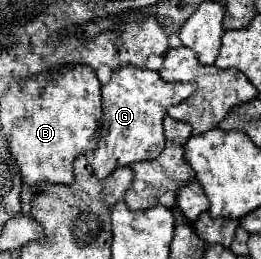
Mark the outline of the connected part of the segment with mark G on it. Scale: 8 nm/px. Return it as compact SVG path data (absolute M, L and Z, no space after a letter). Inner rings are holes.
M120 67L112 73L110 81L102 85L102 119L104 119L104 131L100 133L100 143L94 153L92 153L92 167L94 175L98 179L106 179L116 167L120 165L132 165L136 161L144 159L156 159L162 149L164 149L164 129L162 129L162 119L166 115L166 109L170 105L178 105L184 99L188 99L196 91L194 83L166 83L160 79L156 71L150 69L140 69L140 67Z

